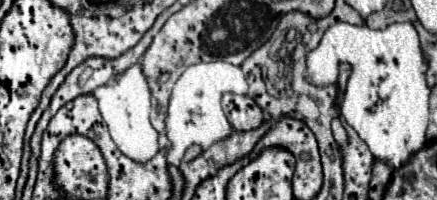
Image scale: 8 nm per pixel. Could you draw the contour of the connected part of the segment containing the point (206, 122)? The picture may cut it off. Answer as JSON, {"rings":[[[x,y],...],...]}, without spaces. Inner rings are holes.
{"rings":[[[226,62],[194,64],[180,76],[178,82],[180,84],[176,84],[176,92],[190,92],[190,94],[186,94],[184,102],[176,102],[176,92],[172,92],[168,112],[178,110],[178,112],[188,112],[188,114],[200,114],[200,128],[204,128],[204,148],[210,148],[212,144],[226,140],[234,132],[234,128],[222,110],[220,98],[222,98],[222,92],[236,92],[236,94],[248,92],[248,84],[246,84],[242,70],[238,66],[226,64]]]}

